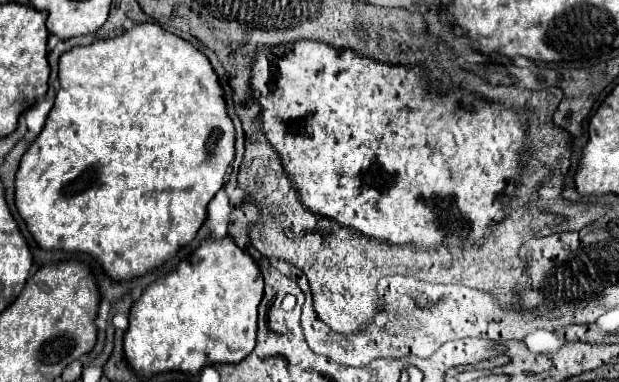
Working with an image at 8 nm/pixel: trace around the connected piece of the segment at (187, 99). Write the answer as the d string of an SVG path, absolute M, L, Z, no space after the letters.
M154 22L134 24L124 34L96 40L88 46L76 46L60 56L60 90L56 94L56 102L48 114L46 126L40 136L30 144L26 154L22 156L18 174L16 174L16 208L24 218L28 230L32 232L34 240L44 250L68 250L68 252L86 252L98 258L102 268L112 280L128 280L134 276L142 276L168 258L172 258L180 246L186 246L194 240L198 228L206 220L206 206L210 198L224 186L224 176L234 160L234 124L228 116L224 88L214 72L210 60L190 42L178 38L162 30Z

